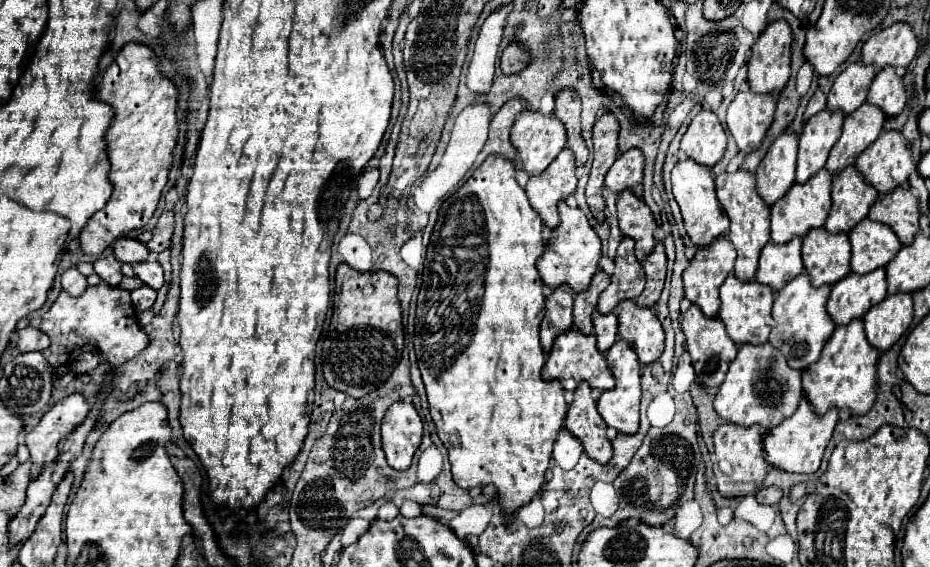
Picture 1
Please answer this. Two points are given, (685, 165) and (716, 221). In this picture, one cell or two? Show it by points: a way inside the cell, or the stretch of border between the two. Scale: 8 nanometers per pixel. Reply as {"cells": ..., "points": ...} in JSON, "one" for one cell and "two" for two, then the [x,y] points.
{"cells":"one","points":[[697,194]]}

